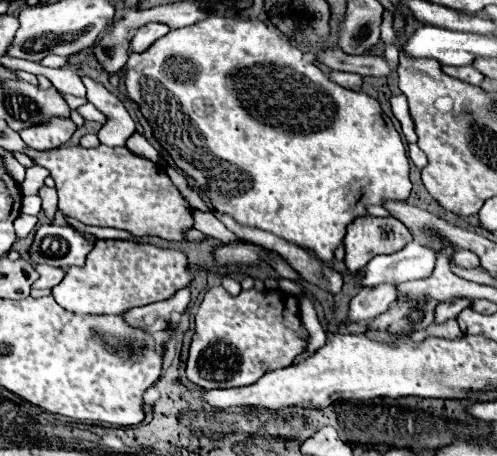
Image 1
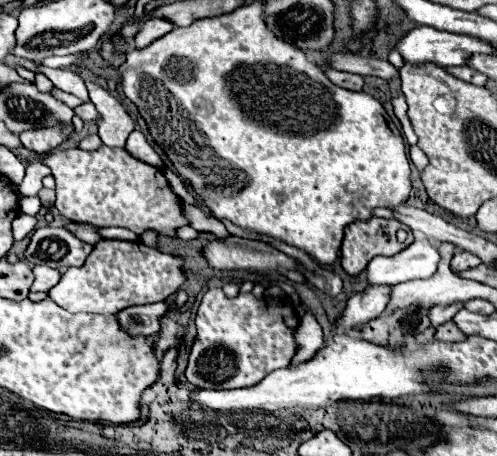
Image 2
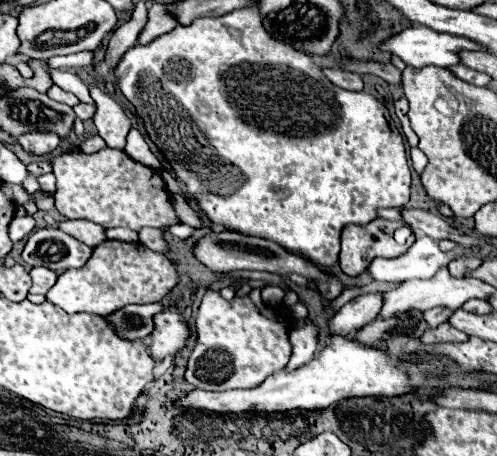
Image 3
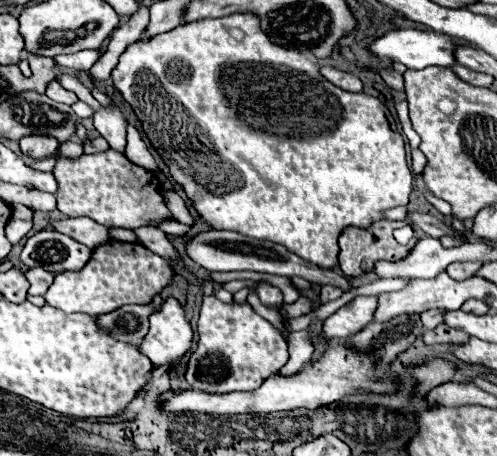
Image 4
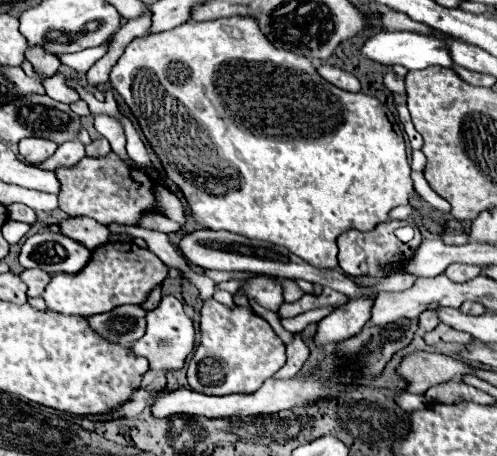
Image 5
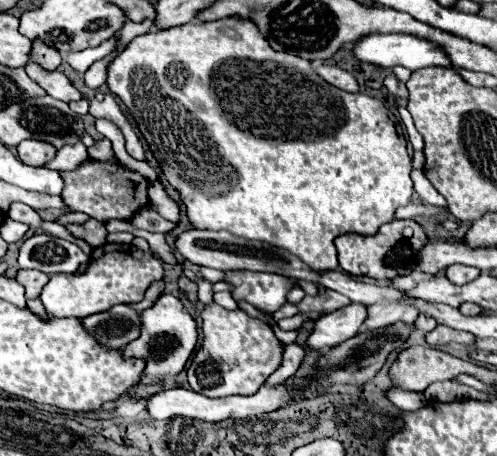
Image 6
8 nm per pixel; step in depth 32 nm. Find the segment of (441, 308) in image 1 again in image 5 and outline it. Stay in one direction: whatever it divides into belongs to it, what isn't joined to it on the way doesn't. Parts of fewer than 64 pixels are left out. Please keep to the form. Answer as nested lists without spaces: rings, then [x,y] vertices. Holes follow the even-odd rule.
[[[426,310],[420,314],[420,328],[422,330],[434,330],[438,326],[438,322],[440,322],[440,318],[436,316],[434,310]]]

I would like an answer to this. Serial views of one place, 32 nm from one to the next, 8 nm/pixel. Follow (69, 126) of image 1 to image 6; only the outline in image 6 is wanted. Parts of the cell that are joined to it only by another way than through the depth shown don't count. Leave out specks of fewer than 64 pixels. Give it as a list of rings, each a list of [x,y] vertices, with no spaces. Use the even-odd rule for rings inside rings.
[[[22,140],[18,144],[18,156],[24,164],[28,166],[44,166],[46,162],[50,162],[56,154],[54,144],[48,144],[44,140]]]

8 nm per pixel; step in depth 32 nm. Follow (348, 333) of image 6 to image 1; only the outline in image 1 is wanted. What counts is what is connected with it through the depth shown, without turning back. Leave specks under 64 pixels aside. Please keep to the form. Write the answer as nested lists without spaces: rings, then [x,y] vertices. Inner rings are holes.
[[[378,284],[372,288],[362,288],[356,298],[350,302],[348,320],[374,320],[390,308],[398,296],[396,284]]]

